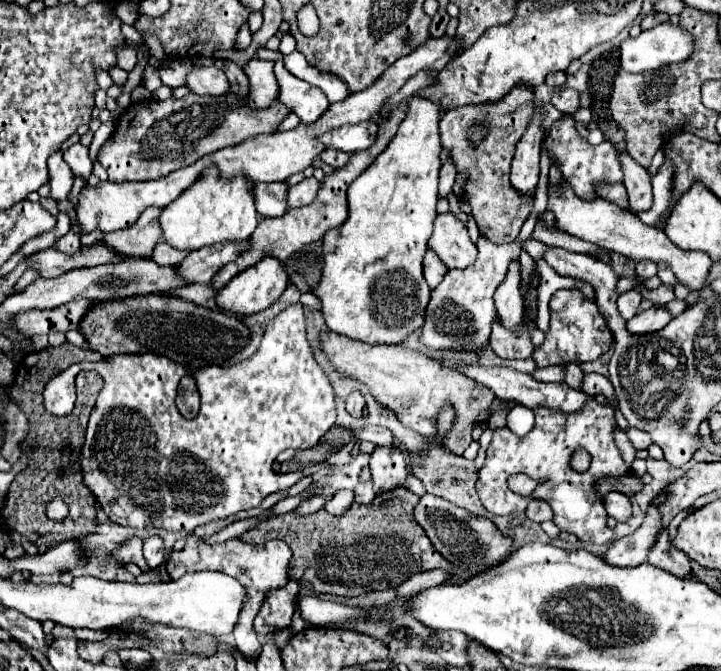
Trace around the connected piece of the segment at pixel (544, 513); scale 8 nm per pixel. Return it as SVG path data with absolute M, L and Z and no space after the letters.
M533 498L533 500L529 502L525 516L527 516L529 520L535 520L535 522L553 520L553 512L551 512L551 506L549 506L545 500L537 500L537 498Z

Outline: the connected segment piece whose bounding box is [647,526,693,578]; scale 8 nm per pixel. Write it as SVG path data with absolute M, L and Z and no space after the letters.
M667 526L661 534L661 538L657 540L657 546L653 546L653 550L649 552L649 564L653 564L655 568L659 570L665 570L677 578L689 578L693 572L691 572L691 564L689 560L685 558L685 554L677 552L671 544L669 544L669 538L667 538Z

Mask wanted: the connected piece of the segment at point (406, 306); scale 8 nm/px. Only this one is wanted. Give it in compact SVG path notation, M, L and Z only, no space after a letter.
M421 72L401 88L381 110L383 122L391 108L397 106L401 100L409 104L407 116L401 122L395 138L385 148L383 154L375 158L375 162L361 172L361 176L349 186L347 200L349 200L349 218L333 228L327 230L323 236L323 272L317 286L311 288L311 292L321 300L321 314L325 318L325 324L331 332L343 334L351 340L367 342L367 344L403 344L405 338L419 330L425 320L425 308L429 304L431 288L427 286L423 278L423 256L427 250L427 240L433 232L433 220L437 216L437 182L439 182L439 152L441 152L441 140L439 140L439 120L441 110L439 104L425 100L417 96L419 90L435 84L435 72L427 74Z

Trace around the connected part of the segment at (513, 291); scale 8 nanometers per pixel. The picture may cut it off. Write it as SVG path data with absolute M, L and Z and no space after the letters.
M509 262L505 280L495 290L495 308L505 326L521 326L523 322L523 296L521 296L521 264Z

